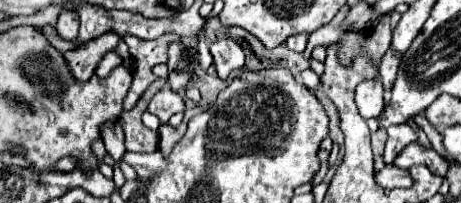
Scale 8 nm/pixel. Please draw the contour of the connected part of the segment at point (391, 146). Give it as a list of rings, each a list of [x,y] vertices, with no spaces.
[[[401,124],[401,126],[389,126],[387,128],[389,140],[385,144],[385,152],[383,152],[383,160],[387,166],[393,164],[393,160],[397,158],[397,154],[401,154],[401,150],[413,142],[417,142],[417,134],[411,126]]]

